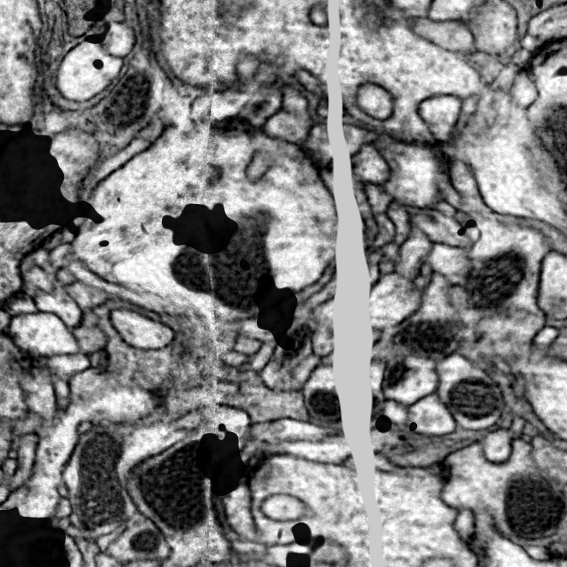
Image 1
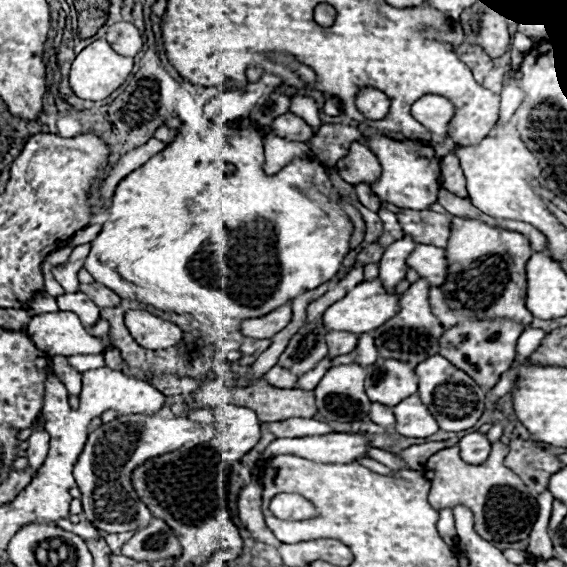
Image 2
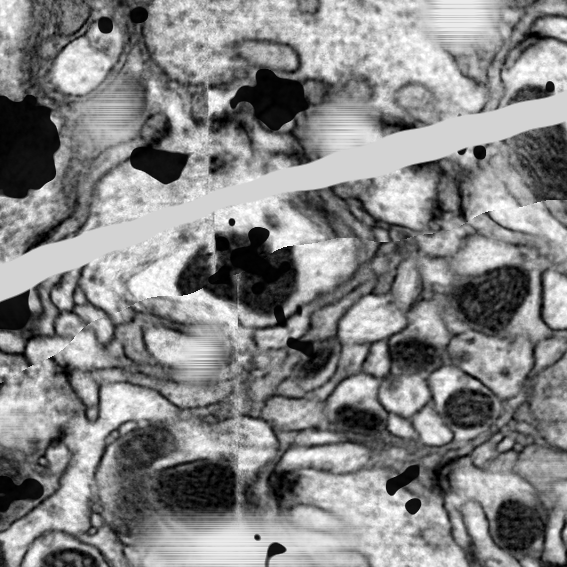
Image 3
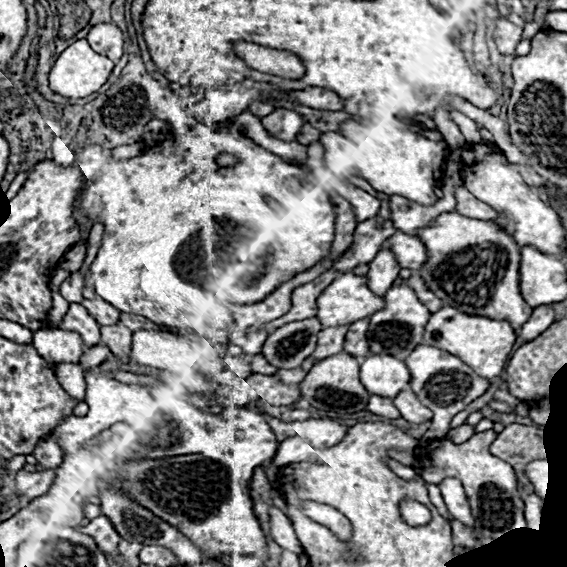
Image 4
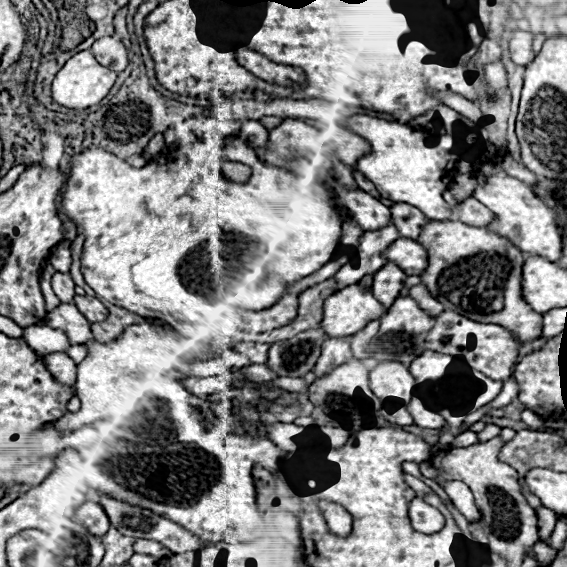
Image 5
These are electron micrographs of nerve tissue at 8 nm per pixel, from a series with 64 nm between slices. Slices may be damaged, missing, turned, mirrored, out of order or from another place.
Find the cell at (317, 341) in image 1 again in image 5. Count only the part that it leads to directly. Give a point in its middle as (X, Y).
(335, 352)

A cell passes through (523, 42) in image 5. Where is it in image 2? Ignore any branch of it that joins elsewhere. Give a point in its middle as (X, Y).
(493, 37)

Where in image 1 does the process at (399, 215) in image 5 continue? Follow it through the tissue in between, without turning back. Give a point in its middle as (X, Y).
(439, 228)

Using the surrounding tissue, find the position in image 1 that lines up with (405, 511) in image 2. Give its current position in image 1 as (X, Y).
(416, 510)

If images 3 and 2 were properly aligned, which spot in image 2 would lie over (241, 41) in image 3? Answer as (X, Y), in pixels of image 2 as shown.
(255, 47)

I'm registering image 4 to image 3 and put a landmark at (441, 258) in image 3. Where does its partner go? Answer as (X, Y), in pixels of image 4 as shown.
(421, 234)

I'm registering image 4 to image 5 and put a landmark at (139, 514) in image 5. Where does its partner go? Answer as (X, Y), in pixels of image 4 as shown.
(147, 525)

